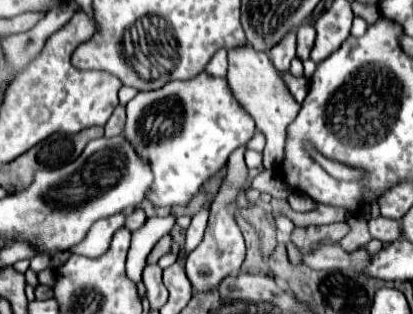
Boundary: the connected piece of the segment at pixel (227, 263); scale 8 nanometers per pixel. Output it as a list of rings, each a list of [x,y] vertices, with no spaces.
[[[246,147],[236,149],[230,159],[228,159],[228,179],[226,185],[222,185],[222,189],[216,195],[216,201],[210,209],[210,219],[208,219],[208,227],[204,233],[202,243],[190,253],[188,261],[186,261],[186,275],[194,287],[194,291],[206,291],[212,285],[218,285],[226,275],[230,273],[238,273],[244,261],[244,239],[242,233],[234,221],[234,215],[230,213],[230,203],[234,201],[236,193],[240,193],[244,189],[244,181],[248,175],[248,167],[244,163],[244,155]]]

